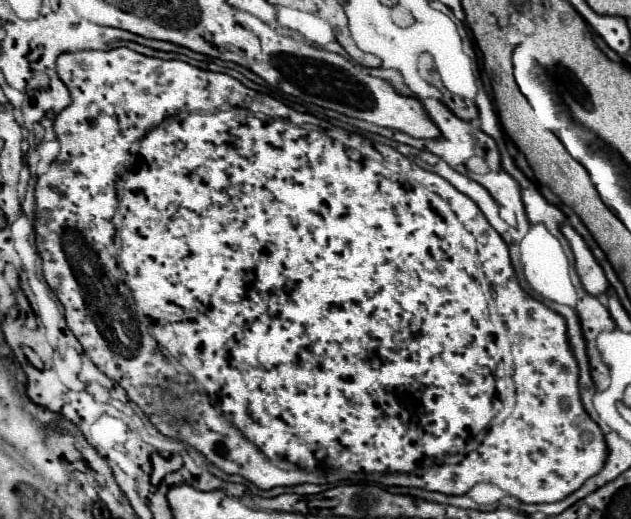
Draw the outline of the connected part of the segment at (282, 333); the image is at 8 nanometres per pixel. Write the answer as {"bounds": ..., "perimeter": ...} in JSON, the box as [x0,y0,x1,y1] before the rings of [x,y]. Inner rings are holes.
{"bounds":[34,47,608,503],"perimeter":[[[118,47],[118,49],[112,49],[112,51],[72,51],[72,53],[62,53],[62,55],[60,55],[60,57],[58,57],[58,75],[60,75],[60,79],[62,79],[62,81],[64,81],[64,85],[66,85],[66,87],[68,87],[68,91],[70,91],[70,95],[72,95],[72,103],[70,103],[70,105],[68,105],[68,107],[66,107],[66,109],[62,109],[62,111],[60,111],[60,113],[58,113],[58,115],[56,115],[56,117],[55,117],[55,118],[54,118],[54,121],[53,121],[53,122],[54,122],[54,131],[55,131],[55,133],[56,133],[56,139],[55,139],[55,140],[54,140],[54,141],[60,141],[60,153],[58,153],[58,157],[56,157],[56,161],[54,161],[54,163],[52,163],[52,165],[50,165],[50,169],[48,169],[48,173],[46,173],[46,175],[40,175],[40,177],[38,177],[38,183],[36,183],[36,221],[34,221],[34,229],[36,229],[36,247],[38,247],[38,253],[40,253],[40,257],[42,257],[42,273],[44,273],[44,279],[46,279],[46,283],[48,283],[48,285],[50,285],[50,289],[52,289],[52,291],[54,291],[54,295],[56,295],[56,297],[58,297],[58,299],[60,299],[60,303],[62,303],[62,305],[64,305],[64,309],[66,309],[66,323],[68,323],[68,327],[70,327],[70,331],[72,331],[72,333],[74,333],[74,335],[76,335],[76,339],[78,339],[78,341],[80,341],[80,343],[82,343],[82,347],[84,347],[84,351],[86,351],[86,355],[90,355],[90,359],[92,359],[92,361],[94,361],[94,365],[96,365],[96,367],[98,367],[98,369],[100,369],[100,371],[102,371],[102,373],[104,373],[104,375],[106,375],[106,377],[110,377],[110,379],[112,379],[112,381],[116,381],[116,383],[118,383],[118,385],[122,385],[122,387],[124,387],[124,389],[126,389],[126,393],[128,393],[128,397],[130,397],[130,399],[132,399],[132,401],[134,401],[134,403],[136,403],[136,405],[138,405],[138,407],[140,407],[140,409],[142,409],[142,411],[144,411],[144,413],[146,413],[146,417],[148,417],[148,419],[150,419],[150,421],[152,421],[152,423],[154,423],[154,427],[156,427],[156,429],[158,429],[158,431],[160,431],[160,433],[162,433],[162,435],[166,435],[166,437],[172,437],[172,439],[178,439],[178,441],[182,441],[182,443],[186,443],[186,445],[192,445],[192,447],[194,447],[194,449],[196,449],[196,451],[200,451],[200,453],[202,453],[202,455],[204,455],[204,457],[206,457],[206,459],[208,459],[208,461],[210,461],[210,463],[214,463],[214,465],[216,465],[216,467],[218,467],[218,469],[222,469],[222,471],[224,471],[224,473],[230,473],[230,475],[234,475],[234,473],[238,473],[238,475],[242,475],[242,477],[244,477],[244,479],[248,479],[248,481],[250,481],[250,483],[254,483],[254,485],[256,485],[256,487],[258,487],[258,489],[272,489],[272,487],[278,487],[278,486],[280,486],[280,487],[290,487],[290,486],[295,486],[295,485],[297,485],[297,484],[301,484],[301,483],[313,483],[313,484],[322,484],[322,483],[336,483],[336,473],[320,473],[320,472],[319,472],[319,471],[318,471],[318,470],[317,470],[317,469],[320,469],[320,471],[350,471],[350,473],[360,473],[360,471],[364,471],[364,473],[378,473],[378,484],[380,484],[380,485],[381,485],[381,484],[382,484],[382,485],[383,485],[383,486],[384,486],[384,487],[390,487],[390,486],[398,486],[398,487],[420,487],[420,489],[426,489],[426,491],[438,491],[438,493],[444,493],[444,495],[466,495],[466,493],[468,493],[468,491],[470,491],[470,489],[472,489],[472,487],[474,487],[474,485],[476,485],[476,483],[494,483],[494,485],[498,485],[498,487],[500,487],[500,489],[504,489],[504,491],[506,491],[506,493],[508,493],[508,495],[512,495],[512,497],[516,497],[516,499],[520,499],[520,501],[522,501],[522,503],[556,503],[556,501],[562,501],[562,499],[566,499],[566,497],[568,497],[568,495],[572,495],[572,493],[574,493],[574,491],[578,491],[578,489],[580,489],[580,487],[582,487],[582,483],[584,483],[584,481],[586,481],[586,479],[590,479],[590,477],[594,477],[594,475],[596,475],[596,473],[598,473],[598,471],[600,471],[600,469],[602,469],[602,467],[604,467],[604,463],[606,463],[606,457],[608,457],[608,445],[606,445],[606,439],[604,439],[604,433],[602,433],[602,431],[600,431],[600,427],[598,427],[598,425],[596,425],[596,423],[594,423],[594,421],[592,421],[592,419],[590,419],[590,415],[588,415],[588,413],[586,413],[586,411],[584,411],[584,405],[582,405],[582,399],[580,399],[580,389],[578,389],[578,373],[580,373],[580,371],[578,371],[578,361],[576,361],[576,357],[574,357],[574,353],[572,353],[572,347],[570,347],[570,343],[568,343],[568,329],[566,329],[566,319],[564,319],[564,317],[562,317],[562,315],[560,315],[560,313],[554,313],[554,311],[552,311],[552,309],[548,309],[548,307],[546,307],[546,305],[544,305],[544,303],[540,303],[540,301],[536,301],[536,299],[532,299],[532,297],[530,297],[530,295],[526,295],[526,293],[524,293],[524,291],[522,291],[522,287],[520,287],[520,283],[518,283],[518,279],[516,279],[516,273],[514,273],[514,269],[512,269],[512,263],[510,263],[510,255],[508,255],[508,245],[506,245],[506,243],[504,243],[504,241],[502,241],[502,237],[500,237],[500,235],[498,235],[498,233],[496,233],[496,231],[494,231],[494,227],[492,227],[492,225],[490,225],[490,223],[488,223],[488,221],[486,221],[486,217],[484,217],[484,215],[482,215],[482,211],[480,211],[480,209],[478,209],[478,205],[476,205],[476,203],[474,203],[474,201],[472,201],[472,199],[470,199],[470,197],[466,197],[466,195],[464,195],[464,193],[460,193],[460,191],[456,191],[456,189],[454,189],[454,187],[452,187],[452,185],[450,185],[450,183],[448,183],[448,181],[446,181],[446,179],[442,179],[442,177],[440,177],[440,175],[436,175],[436,173],[430,173],[430,171],[424,171],[424,169],[420,169],[420,167],[416,167],[416,163],[414,163],[414,162],[413,162],[413,161],[412,161],[412,160],[410,160],[410,159],[408,159],[408,158],[407,158],[407,157],[404,157],[404,156],[403,156],[403,155],[402,155],[402,154],[400,154],[400,153],[399,153],[399,152],[398,152],[398,151],[396,151],[396,149],[394,149],[394,148],[392,148],[392,147],[390,147],[390,146],[388,146],[388,145],[384,145],[384,144],[381,144],[381,143],[378,143],[378,150],[377,150],[377,149],[376,149],[376,148],[375,148],[375,146],[374,146],[374,144],[373,144],[373,143],[372,143],[372,142],[371,142],[371,141],[370,141],[370,140],[369,140],[369,139],[367,139],[367,138],[365,138],[365,137],[363,137],[363,136],[362,136],[362,135],[359,135],[359,134],[355,134],[355,133],[354,133],[354,134],[352,134],[352,133],[347,133],[347,132],[345,132],[345,131],[344,131],[344,130],[342,130],[342,129],[340,129],[340,128],[338,128],[338,127],[335,127],[335,126],[334,126],[334,125],[332,125],[332,124],[330,124],[330,123],[328,123],[328,122],[326,122],[326,121],[325,121],[325,120],[322,120],[322,119],[319,119],[319,118],[317,118],[317,117],[315,117],[315,116],[313,116],[313,115],[310,115],[310,114],[306,114],[306,113],[300,113],[300,112],[298,112],[298,111],[296,111],[296,110],[294,110],[294,109],[292,109],[292,108],[290,108],[290,107],[288,107],[288,106],[286,106],[286,105],[284,105],[284,104],[283,104],[283,103],[281,103],[281,102],[280,102],[280,101],[278,101],[278,100],[276,100],[276,99],[274,99],[274,98],[272,98],[272,97],[268,97],[268,95],[264,95],[264,99],[262,99],[262,97],[260,97],[260,95],[258,95],[258,93],[252,93],[252,91],[250,91],[250,89],[248,89],[248,87],[244,87],[244,85],[242,85],[242,83],[238,83],[238,81],[236,81],[236,79],[232,79],[232,77],[230,77],[230,75],[224,75],[224,73],[212,73],[212,71],[202,71],[202,69],[198,69],[198,67],[192,67],[192,65],[188,65],[188,63],[184,63],[184,61],[164,61],[164,59],[156,59],[156,57],[146,57],[146,55],[140,55],[140,53],[136,53],[136,51],[132,51],[132,49],[126,49],[126,47]],[[258,113],[264,113],[264,115],[268,115],[268,117],[270,117],[270,119],[258,119],[258,117],[256,117],[256,115],[258,115]],[[308,123],[312,123],[312,124],[314,124],[314,125],[317,125],[317,126],[318,126],[318,127],[319,127],[319,128],[320,128],[320,129],[321,129],[321,130],[322,130],[322,131],[323,131],[323,133],[322,133],[322,131],[310,131],[310,129],[304,129],[304,127],[298,127],[298,125],[299,125],[299,126],[302,126],[302,125],[305,125],[305,124],[308,124]],[[392,401],[396,401],[396,403],[398,403],[398,409],[396,409],[396,413],[398,413],[398,415],[396,415],[396,417],[402,417],[402,421],[392,421],[392,413],[394,413],[394,411],[392,411]],[[473,437],[484,437],[484,441],[482,441],[482,443],[480,443],[480,447],[478,447],[478,449],[476,449],[476,451],[472,451],[472,453],[468,453],[468,455],[466,455],[466,457],[464,457],[464,459],[462,459],[462,462],[461,462],[461,459],[460,459],[460,458],[461,458],[461,453],[462,453],[462,452],[464,452],[464,451],[465,451],[465,449],[466,449],[466,445],[468,445],[468,443],[469,443],[469,442],[470,442],[470,440],[472,440],[472,439],[473,439]]]}

